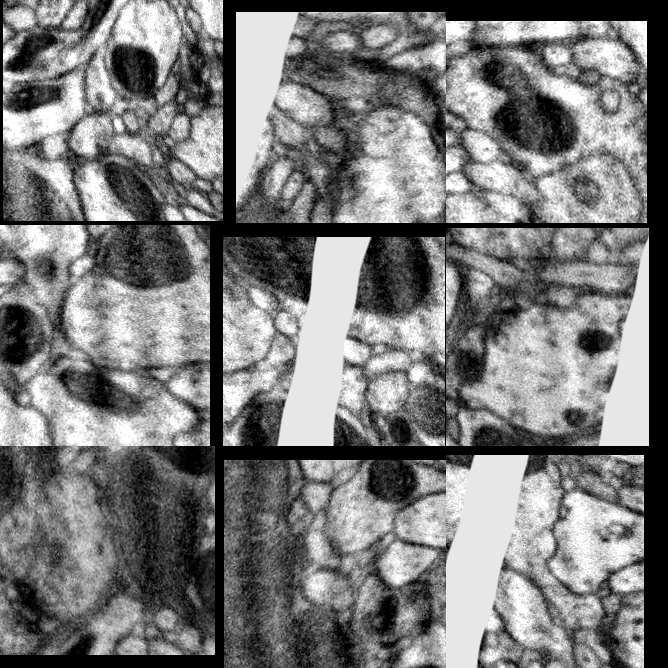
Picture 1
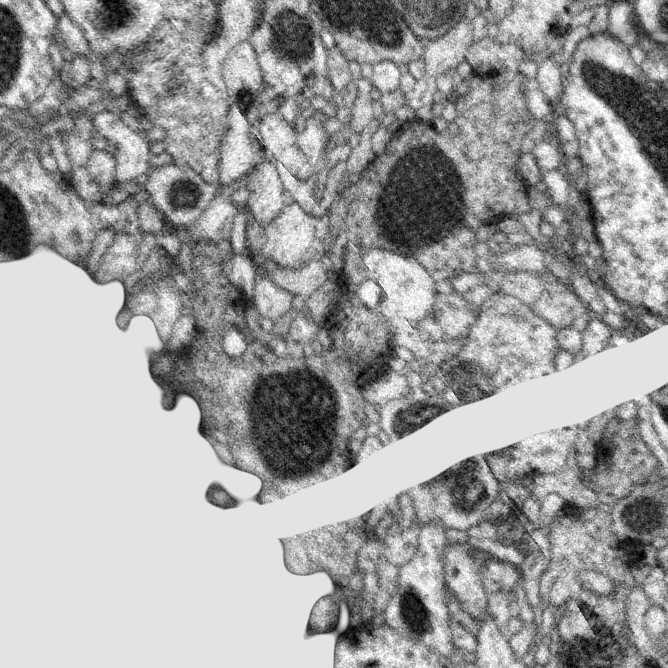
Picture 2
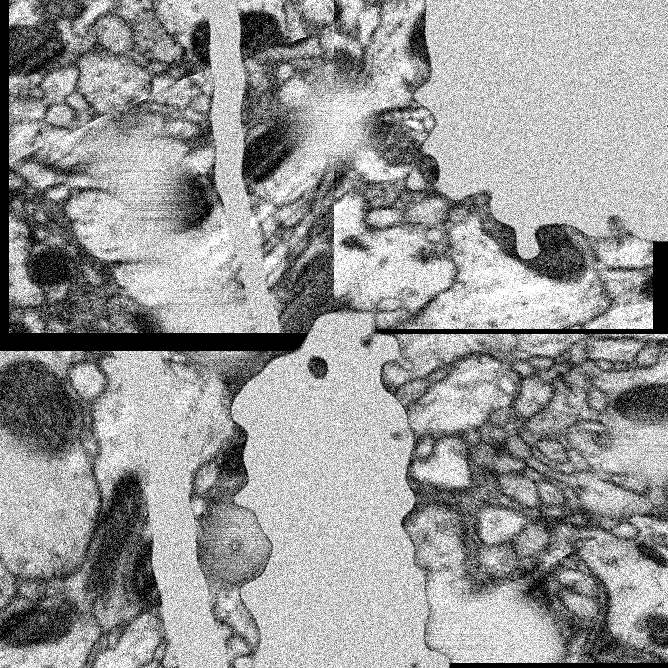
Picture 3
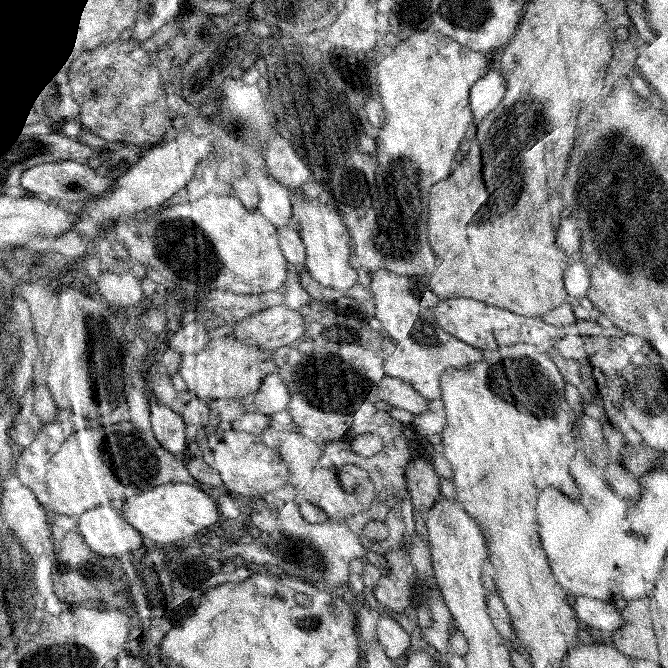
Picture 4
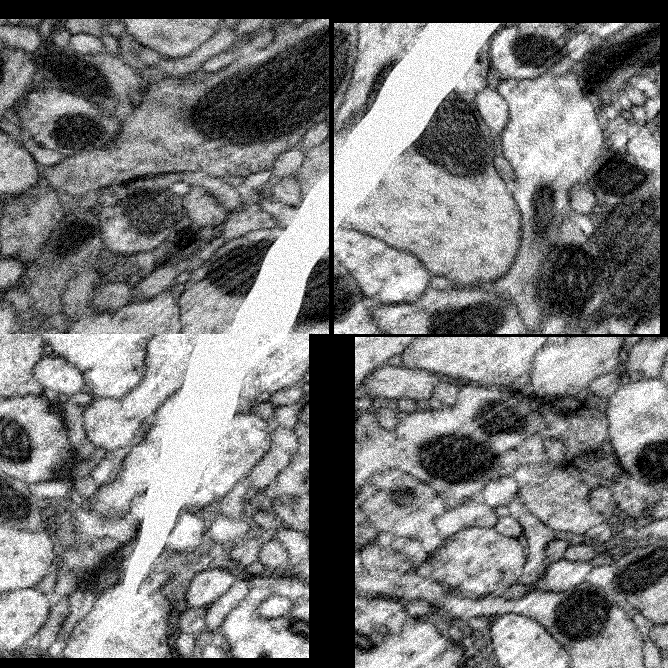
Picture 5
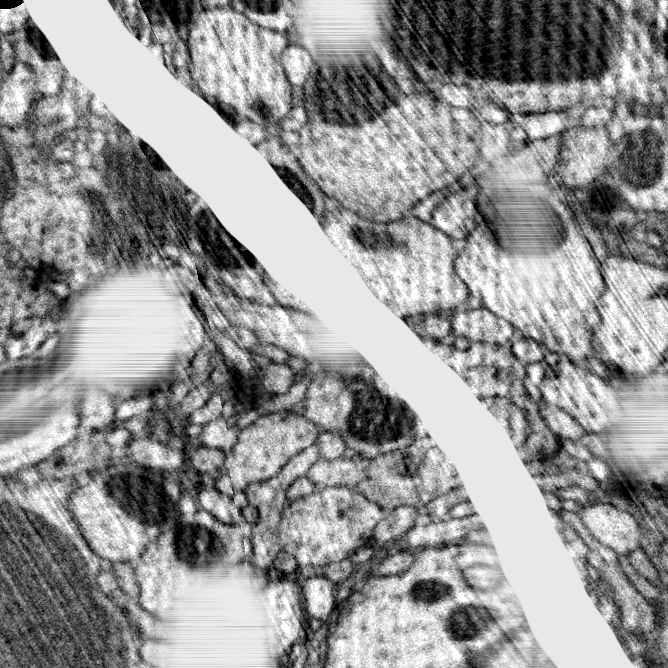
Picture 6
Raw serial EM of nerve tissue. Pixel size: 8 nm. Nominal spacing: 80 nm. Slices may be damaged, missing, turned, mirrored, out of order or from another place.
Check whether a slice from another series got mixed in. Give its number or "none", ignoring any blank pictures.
2

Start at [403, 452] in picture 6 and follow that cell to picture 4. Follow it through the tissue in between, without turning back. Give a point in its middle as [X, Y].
[336, 490]

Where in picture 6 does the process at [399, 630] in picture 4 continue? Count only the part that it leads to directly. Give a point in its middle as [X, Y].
[616, 530]

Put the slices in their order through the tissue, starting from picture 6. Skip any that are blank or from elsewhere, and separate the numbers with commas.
6, 1, 5, 3, 4

